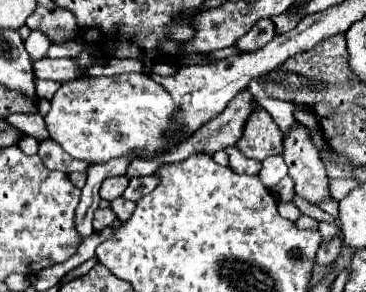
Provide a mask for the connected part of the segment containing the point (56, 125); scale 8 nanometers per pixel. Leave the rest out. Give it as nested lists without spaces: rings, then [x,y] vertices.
[[[141,72],[101,78],[81,76],[73,82],[61,84],[61,88],[55,92],[51,100],[51,110],[45,114],[45,126],[49,130],[49,136],[57,144],[61,144],[61,148],[67,154],[87,164],[105,164],[113,158],[127,156],[131,150],[136,150],[136,158],[150,159],[167,153],[185,140],[181,132],[173,129],[172,118],[176,108],[169,92],[165,92],[161,84],[153,82],[149,76],[143,76]]]

